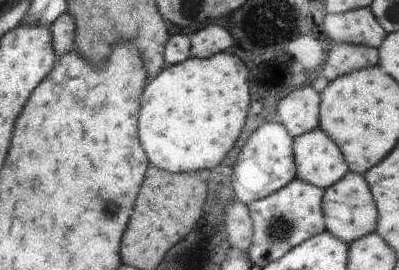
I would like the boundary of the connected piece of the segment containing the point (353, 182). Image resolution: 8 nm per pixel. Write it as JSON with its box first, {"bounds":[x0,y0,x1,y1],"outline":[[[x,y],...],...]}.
{"bounds":[322,171,377,244],"outline":[[[348,171],[342,180],[325,189],[322,214],[326,231],[346,244],[374,232],[377,229],[377,208],[364,175]]]}

